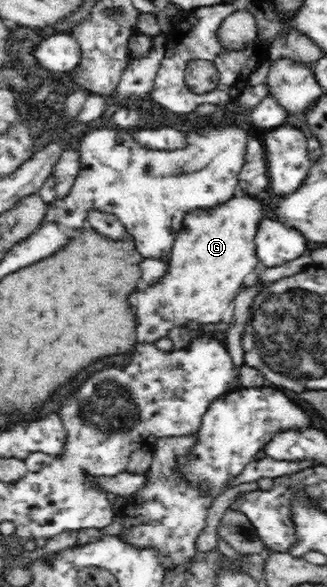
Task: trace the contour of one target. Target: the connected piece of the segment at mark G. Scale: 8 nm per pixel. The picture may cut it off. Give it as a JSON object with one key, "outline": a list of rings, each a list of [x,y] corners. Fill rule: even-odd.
{"outline":[[[237,192],[228,202],[208,210],[195,210],[184,215],[182,227],[172,246],[168,273],[148,291],[130,295],[136,313],[138,343],[154,344],[173,328],[190,323],[218,324],[239,294],[244,278],[256,268],[255,237],[264,215],[264,205],[255,195]]]}

